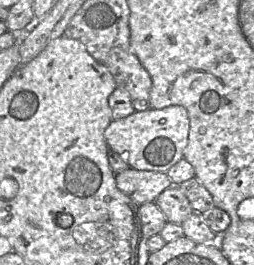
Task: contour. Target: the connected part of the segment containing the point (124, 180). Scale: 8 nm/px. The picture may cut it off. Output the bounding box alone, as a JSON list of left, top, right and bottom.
[115,168,172,204]

